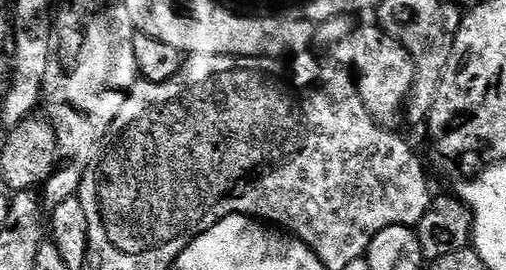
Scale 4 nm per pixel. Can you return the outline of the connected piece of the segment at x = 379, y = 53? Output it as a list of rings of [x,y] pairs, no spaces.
[[[355,26],[348,36],[350,59],[354,62],[352,71],[356,76],[356,86],[368,113],[372,113],[372,117],[379,125],[390,125],[397,115],[399,118],[406,96],[414,84],[414,63],[397,39],[386,34],[381,26],[373,26]]]

